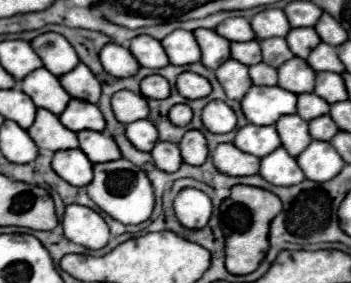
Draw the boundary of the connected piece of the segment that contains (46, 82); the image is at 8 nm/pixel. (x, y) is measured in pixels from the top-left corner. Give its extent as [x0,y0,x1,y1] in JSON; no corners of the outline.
[18,68,70,116]

